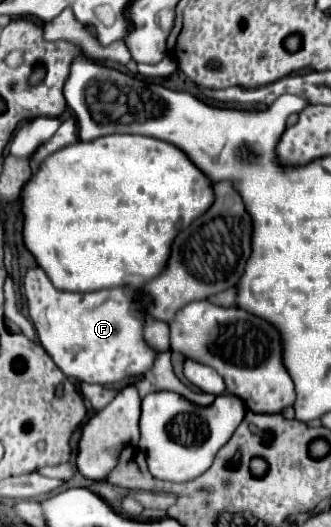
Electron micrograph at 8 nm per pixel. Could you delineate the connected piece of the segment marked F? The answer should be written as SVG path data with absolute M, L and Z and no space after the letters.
M32 267L26 273L24 291L38 339L64 375L76 377L82 383L110 385L126 377L140 377L152 367L158 351L144 339L144 315L132 291L124 287L92 293L60 291L42 267Z

